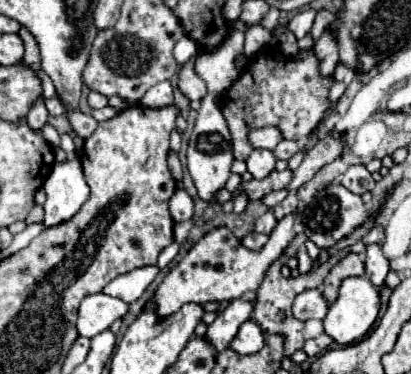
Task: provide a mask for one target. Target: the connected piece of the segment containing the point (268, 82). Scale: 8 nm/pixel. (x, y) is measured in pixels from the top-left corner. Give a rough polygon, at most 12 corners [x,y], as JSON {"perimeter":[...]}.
{"perimeter":[[266,49],[222,95],[234,157],[250,129],[308,137],[334,79],[308,51],[286,61]]}

